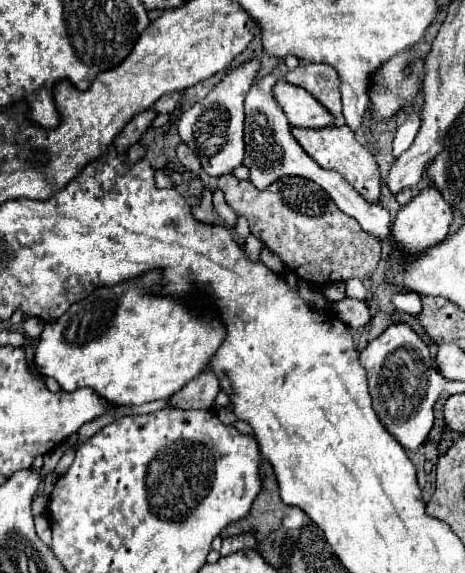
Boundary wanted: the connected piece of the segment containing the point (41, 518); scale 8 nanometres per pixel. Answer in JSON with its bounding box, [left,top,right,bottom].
[35,514,51,546]

